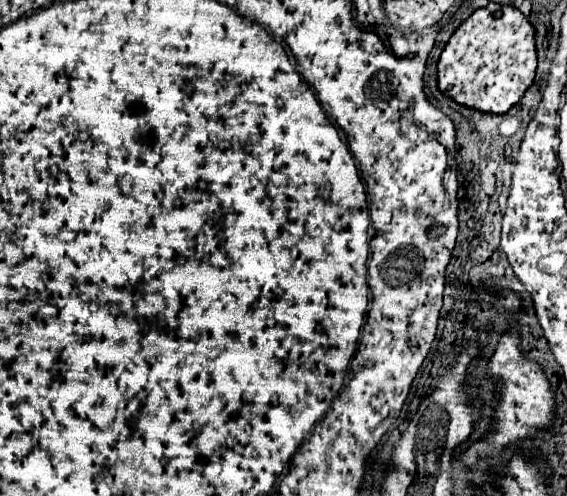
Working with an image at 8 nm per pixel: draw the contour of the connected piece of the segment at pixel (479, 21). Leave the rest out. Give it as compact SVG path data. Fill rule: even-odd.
M489 3L477 9L447 41L437 61L437 87L455 103L483 113L505 115L535 79L535 29L511 5Z

